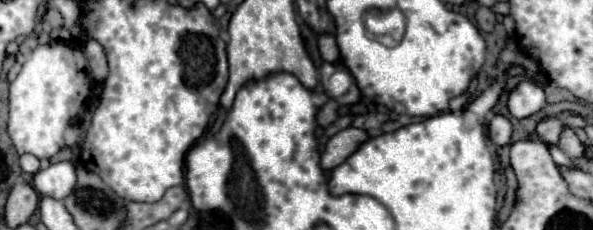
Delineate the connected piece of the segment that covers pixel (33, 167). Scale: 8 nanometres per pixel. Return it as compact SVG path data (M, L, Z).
M22 154L22 156L20 156L20 166L22 166L24 172L34 174L34 172L38 172L38 168L40 168L40 160L38 160L34 154Z

